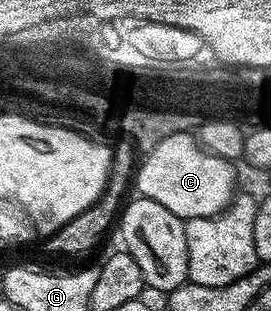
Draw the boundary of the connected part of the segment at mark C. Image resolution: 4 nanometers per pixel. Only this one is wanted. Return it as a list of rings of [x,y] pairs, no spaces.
[[[189,130],[171,133],[149,150],[145,157],[134,177],[137,194],[161,204],[179,218],[213,217],[220,214],[236,195],[237,166],[209,152]]]

